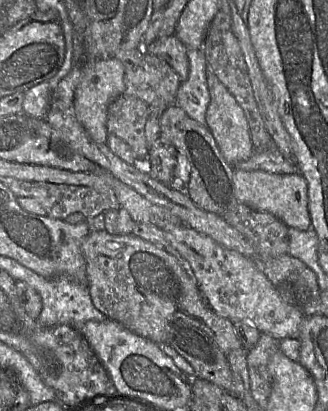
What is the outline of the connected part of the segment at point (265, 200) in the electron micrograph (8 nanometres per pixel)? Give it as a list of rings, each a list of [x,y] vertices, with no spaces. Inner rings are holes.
[[[235,170],[233,183],[235,197],[239,203],[251,209],[272,214],[288,228],[301,231],[311,228],[308,212],[308,186],[301,173],[274,174],[261,170]]]

